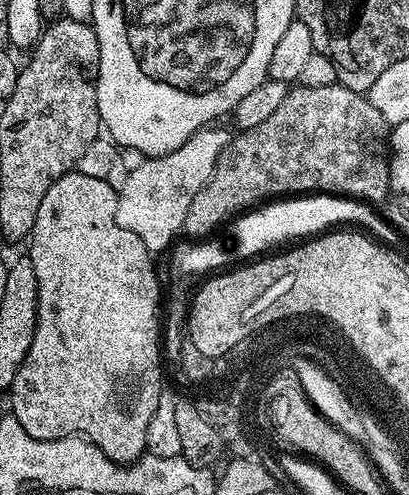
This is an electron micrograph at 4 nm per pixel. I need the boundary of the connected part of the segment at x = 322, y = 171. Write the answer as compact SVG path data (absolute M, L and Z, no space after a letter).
M338 81L317 88L303 87L301 85L293 86L291 90L289 90L286 101L282 101L282 105L278 105L278 110L276 110L267 121L262 121L262 125L254 125L254 129L240 131L239 134L237 134L237 139L236 136L229 138L226 149L222 149L222 153L218 157L216 169L212 172L212 180L202 189L198 189L194 201L190 201L190 209L186 209L186 221L184 222L183 234L185 236L200 235L196 237L211 236L208 234L210 234L219 223L226 222L225 224L227 224L229 221L235 220L241 213L247 212L257 205L263 205L269 201L276 201L281 197L299 197L305 193L346 195L350 199L362 199L364 202L373 205L380 205L380 202L383 204L390 195L390 173L388 172L388 160L390 158L390 148L388 146L389 134L390 125L382 117L382 113L378 113L378 109L374 109L374 105L370 105L368 98L361 94L361 92L352 91L349 87L343 87Z

